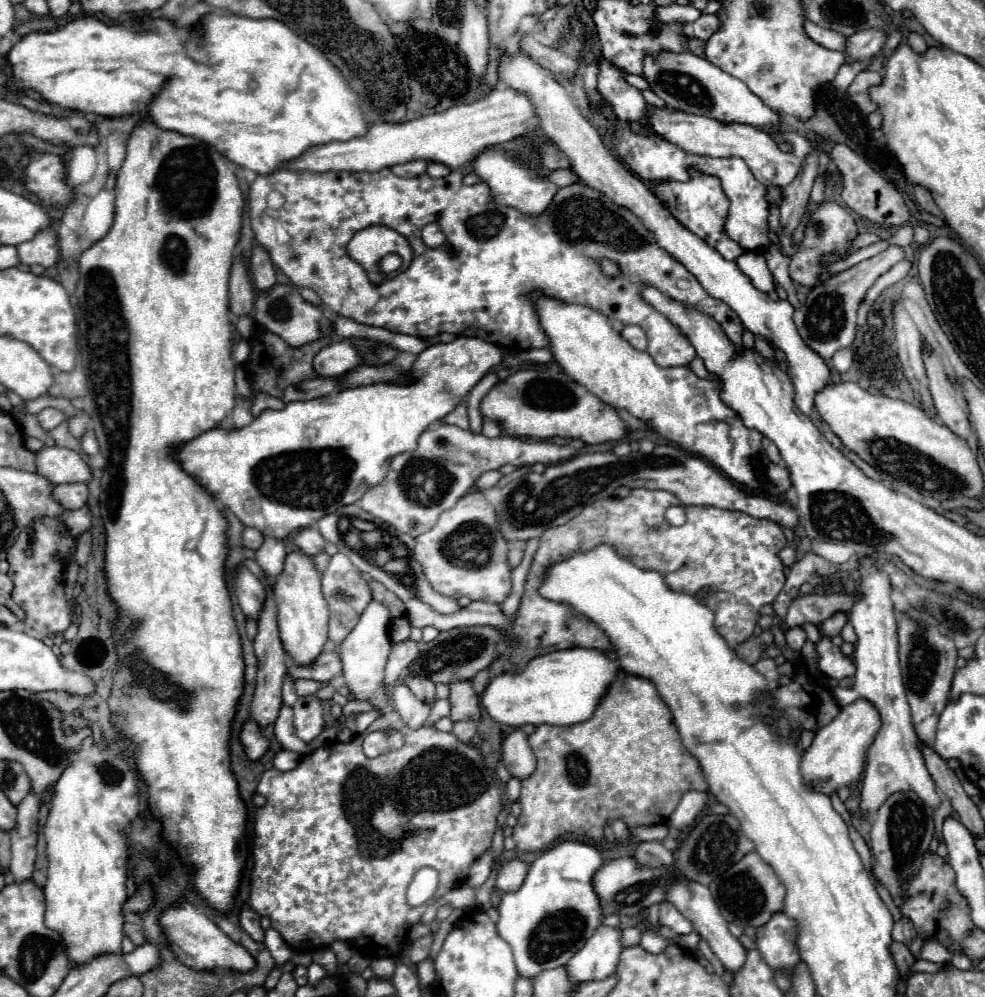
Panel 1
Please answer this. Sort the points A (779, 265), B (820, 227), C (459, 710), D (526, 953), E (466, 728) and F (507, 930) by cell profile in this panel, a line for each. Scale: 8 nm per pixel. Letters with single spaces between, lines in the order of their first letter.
A
B
C
D F
E

